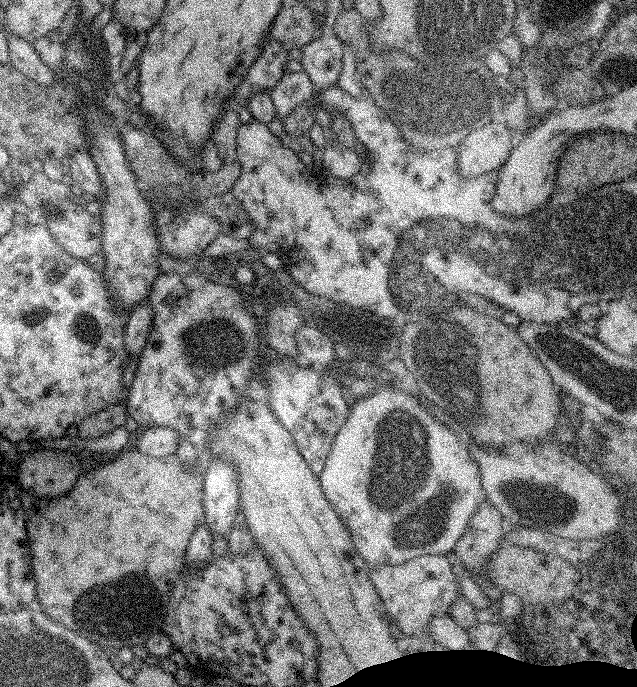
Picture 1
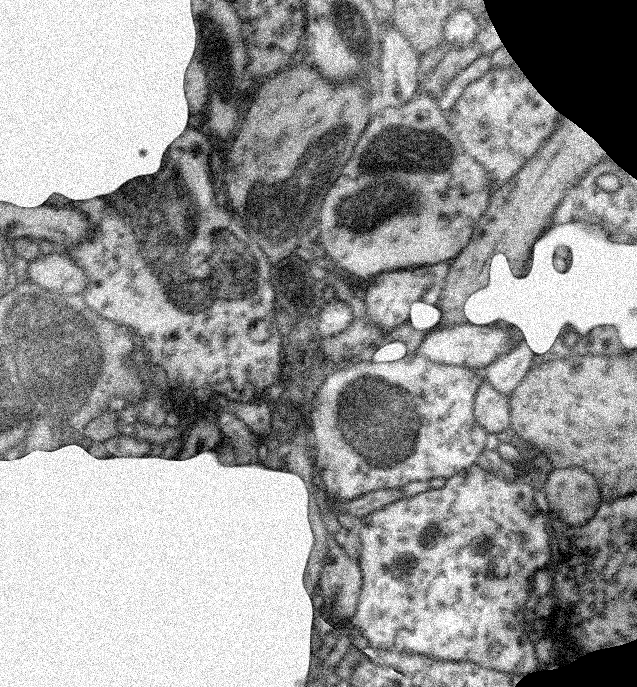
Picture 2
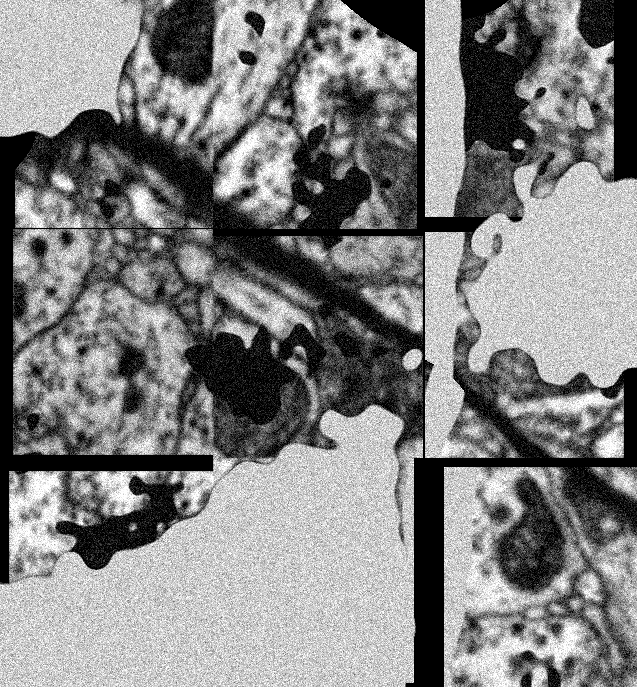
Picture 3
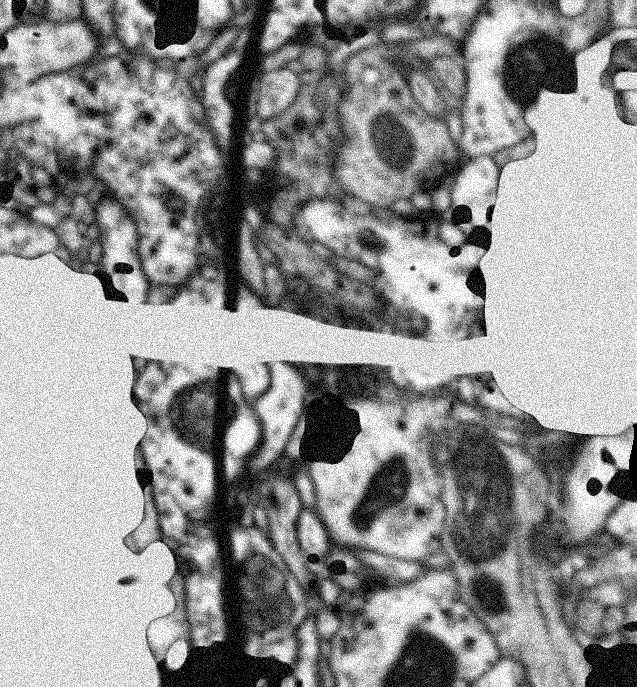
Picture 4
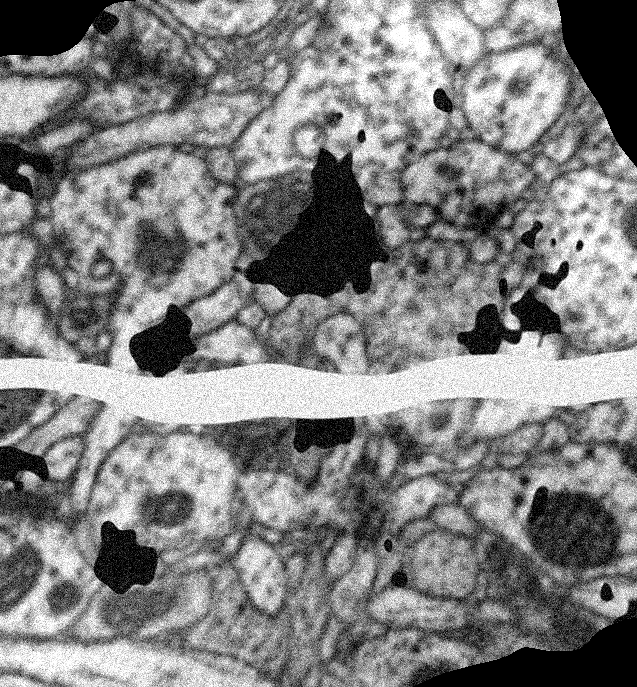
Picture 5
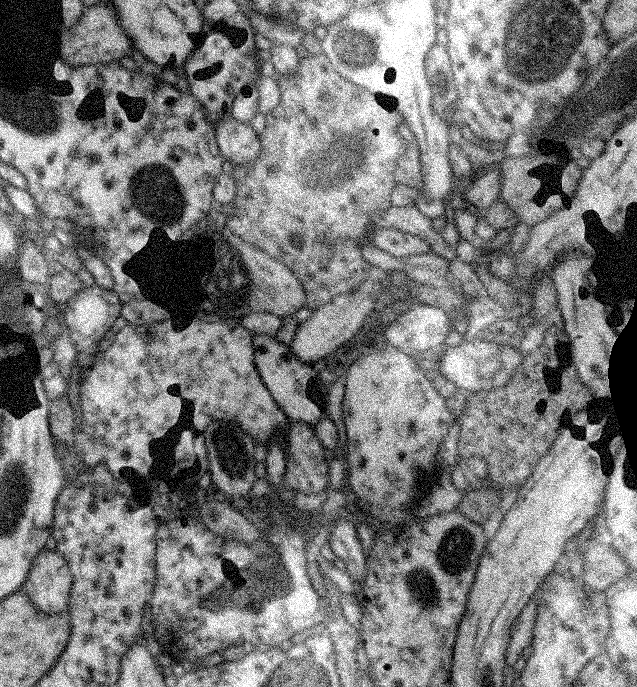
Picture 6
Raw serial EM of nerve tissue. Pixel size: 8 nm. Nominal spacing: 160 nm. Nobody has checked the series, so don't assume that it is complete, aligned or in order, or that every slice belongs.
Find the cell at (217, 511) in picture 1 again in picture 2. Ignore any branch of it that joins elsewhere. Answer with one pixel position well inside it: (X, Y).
(475, 346)

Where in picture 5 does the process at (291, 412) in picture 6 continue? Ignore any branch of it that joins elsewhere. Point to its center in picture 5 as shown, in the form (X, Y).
(220, 306)

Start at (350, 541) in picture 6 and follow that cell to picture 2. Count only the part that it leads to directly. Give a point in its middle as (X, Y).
(395, 298)

